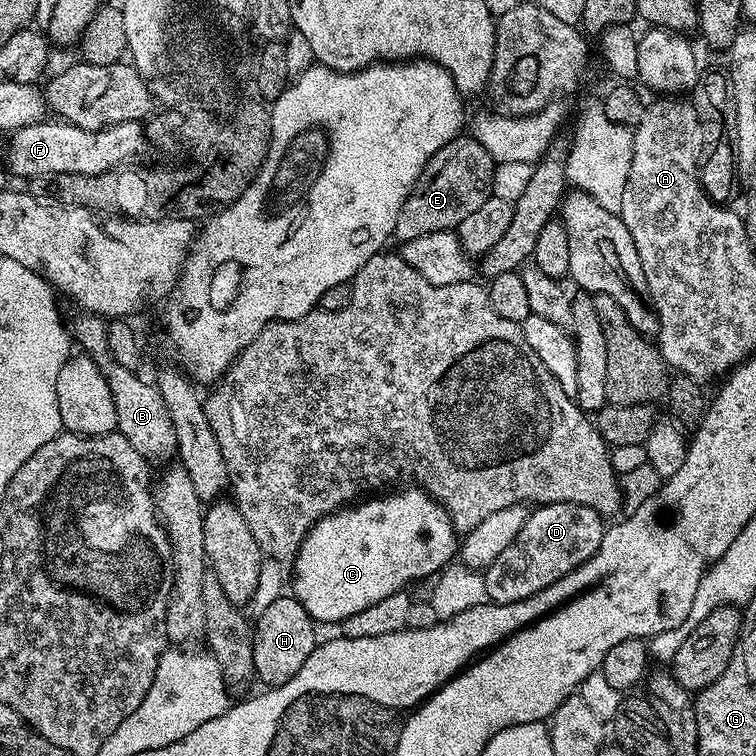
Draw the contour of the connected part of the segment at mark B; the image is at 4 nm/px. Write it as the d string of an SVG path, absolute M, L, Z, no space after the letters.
M80 314L73 324L70 332L75 343L80 344L85 353L92 357L93 362L100 368L110 386L110 392L116 406L116 431L142 454L142 458L149 462L155 460L168 460L177 455L176 435L174 426L170 422L170 414L166 410L166 402L162 402L162 394L155 383L139 380L137 373L131 368L122 366L112 357L112 350L108 346L108 325L105 317L91 314Z

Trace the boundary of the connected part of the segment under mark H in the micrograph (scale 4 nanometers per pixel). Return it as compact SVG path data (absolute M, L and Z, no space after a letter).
M282 594L266 610L262 610L254 620L254 631L252 634L252 645L254 646L254 670L256 680L268 688L277 688L306 663L306 658L316 649L318 637L316 637L317 625L311 614L296 601L295 595Z

